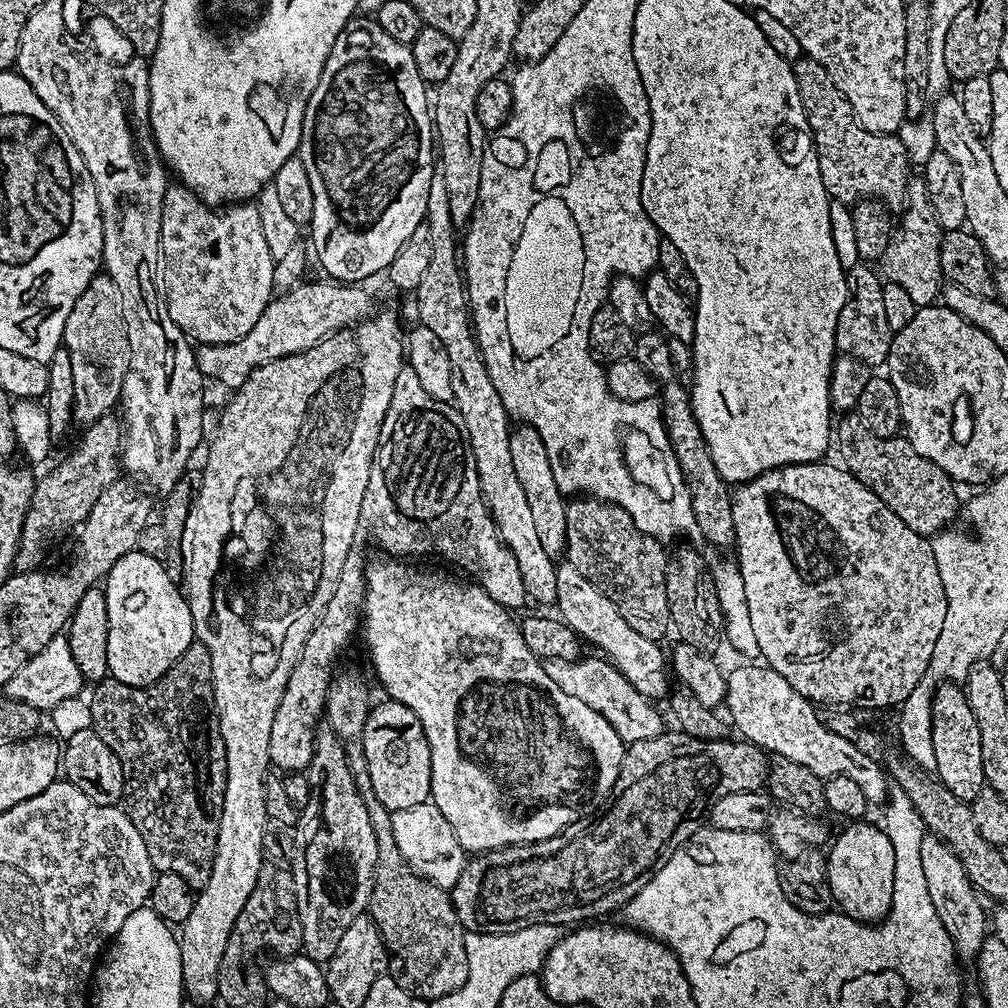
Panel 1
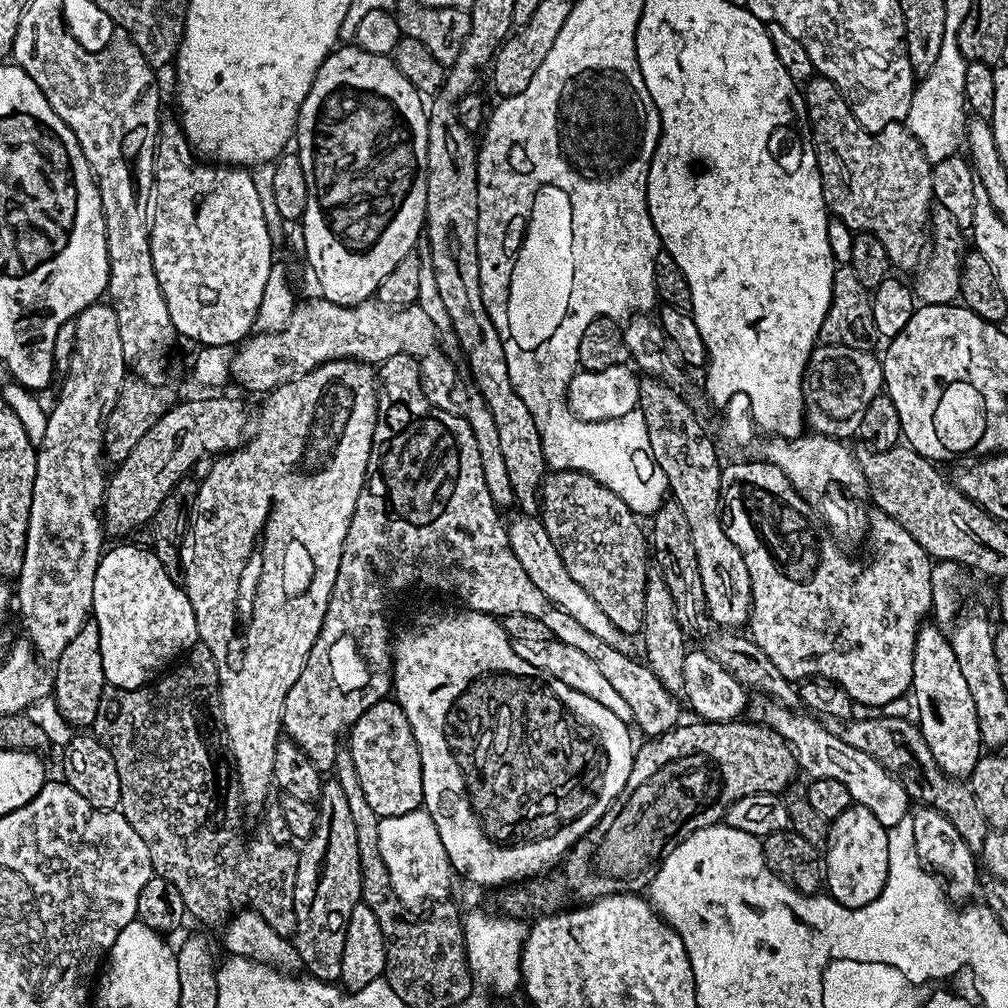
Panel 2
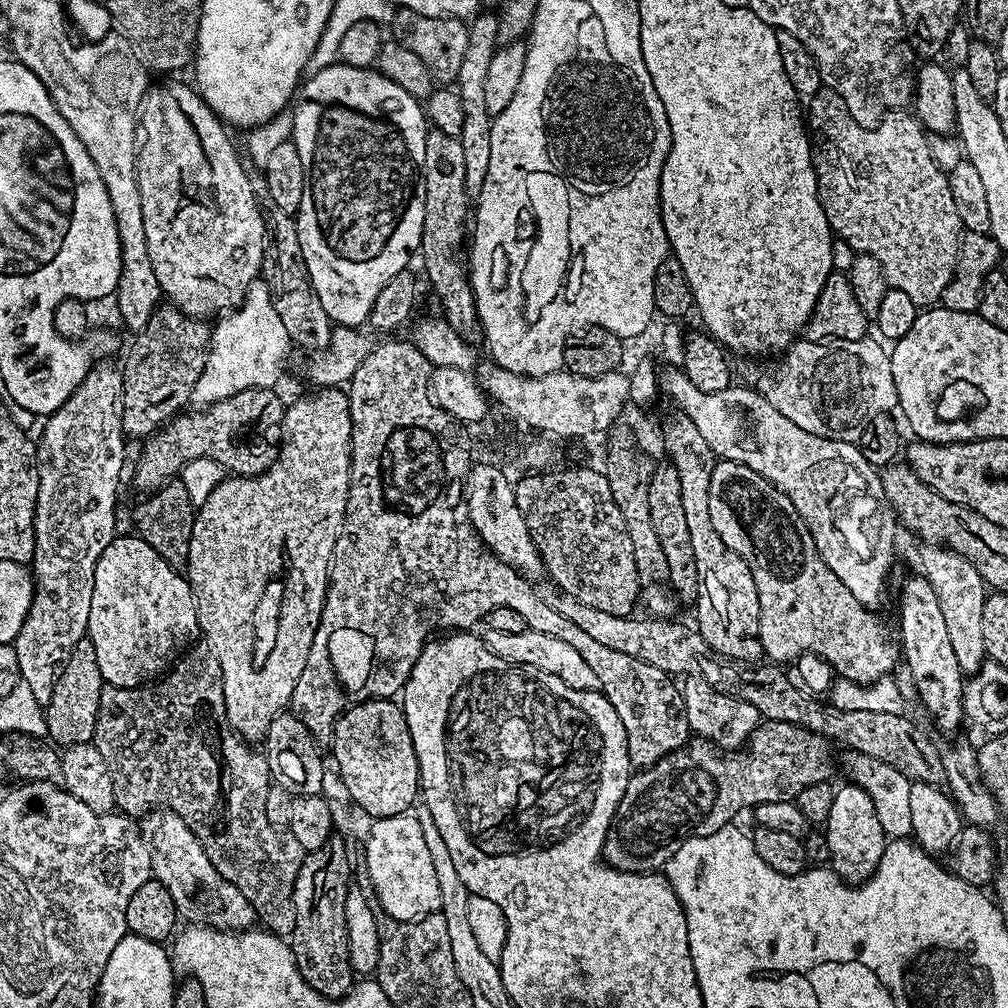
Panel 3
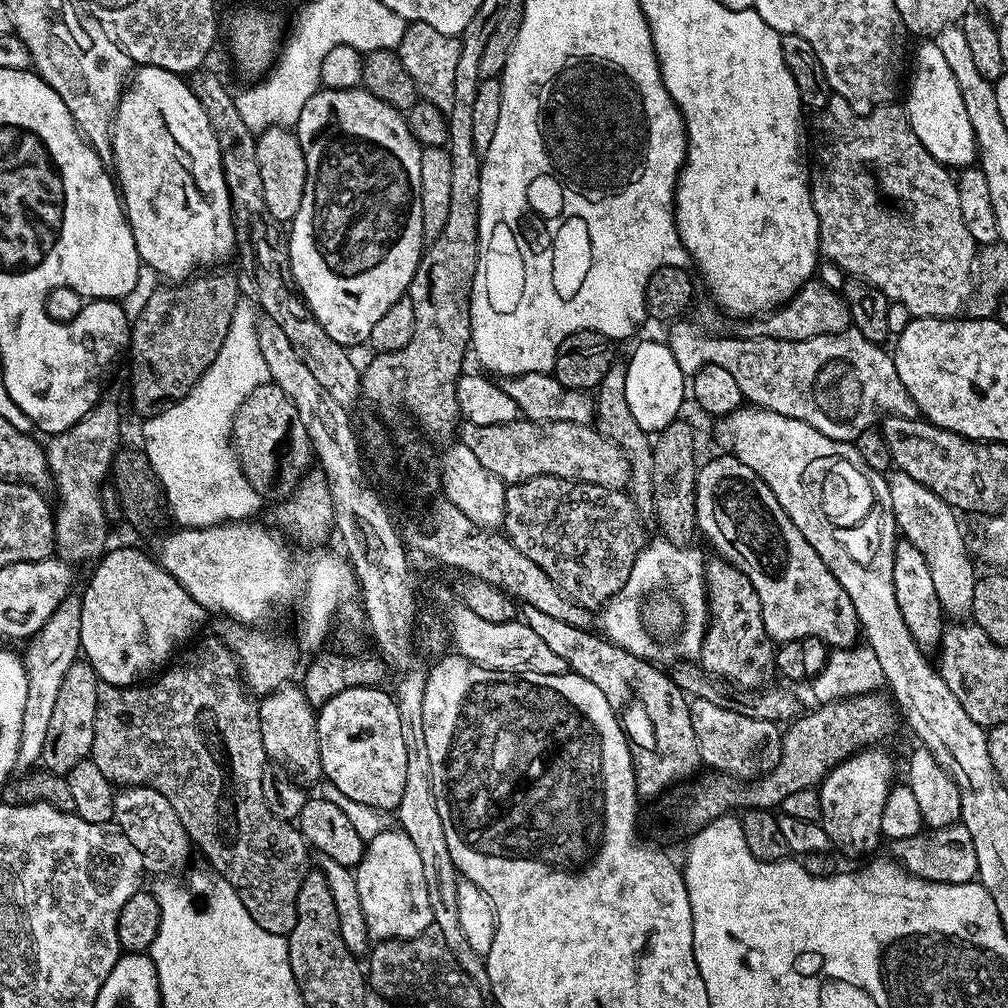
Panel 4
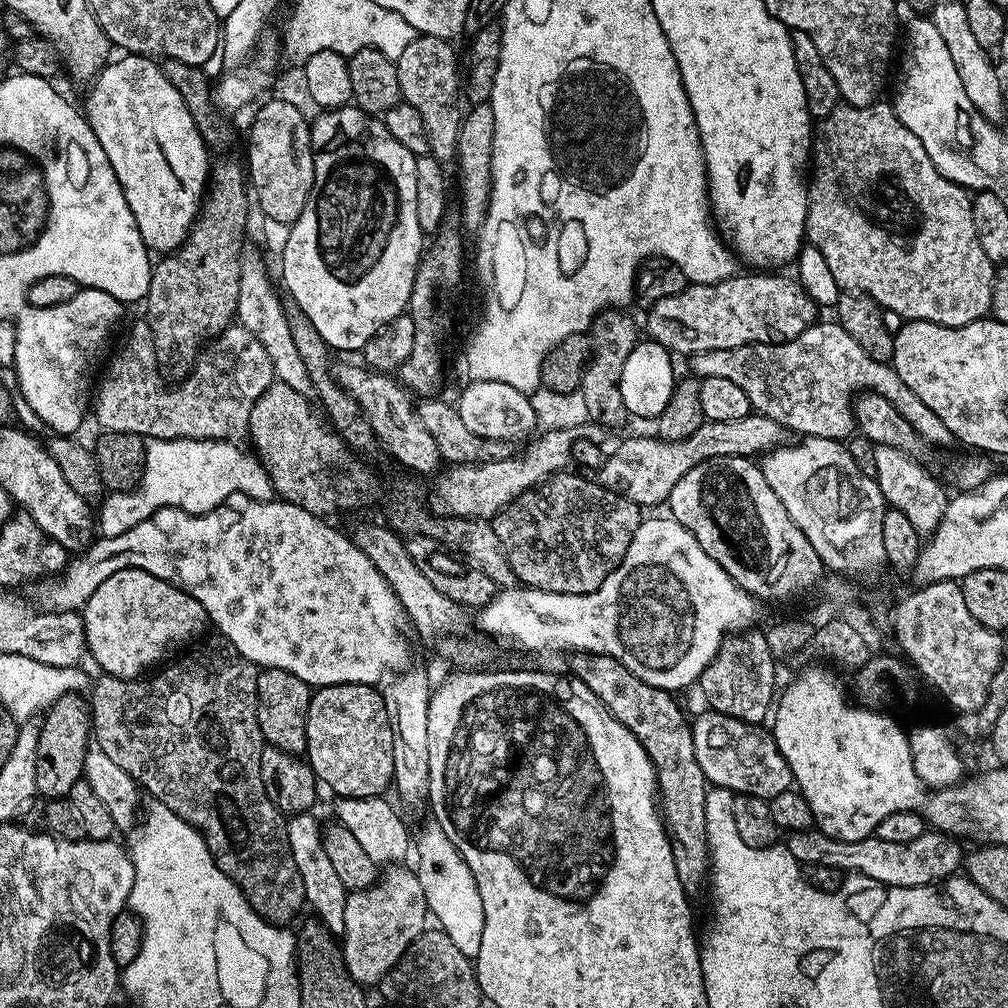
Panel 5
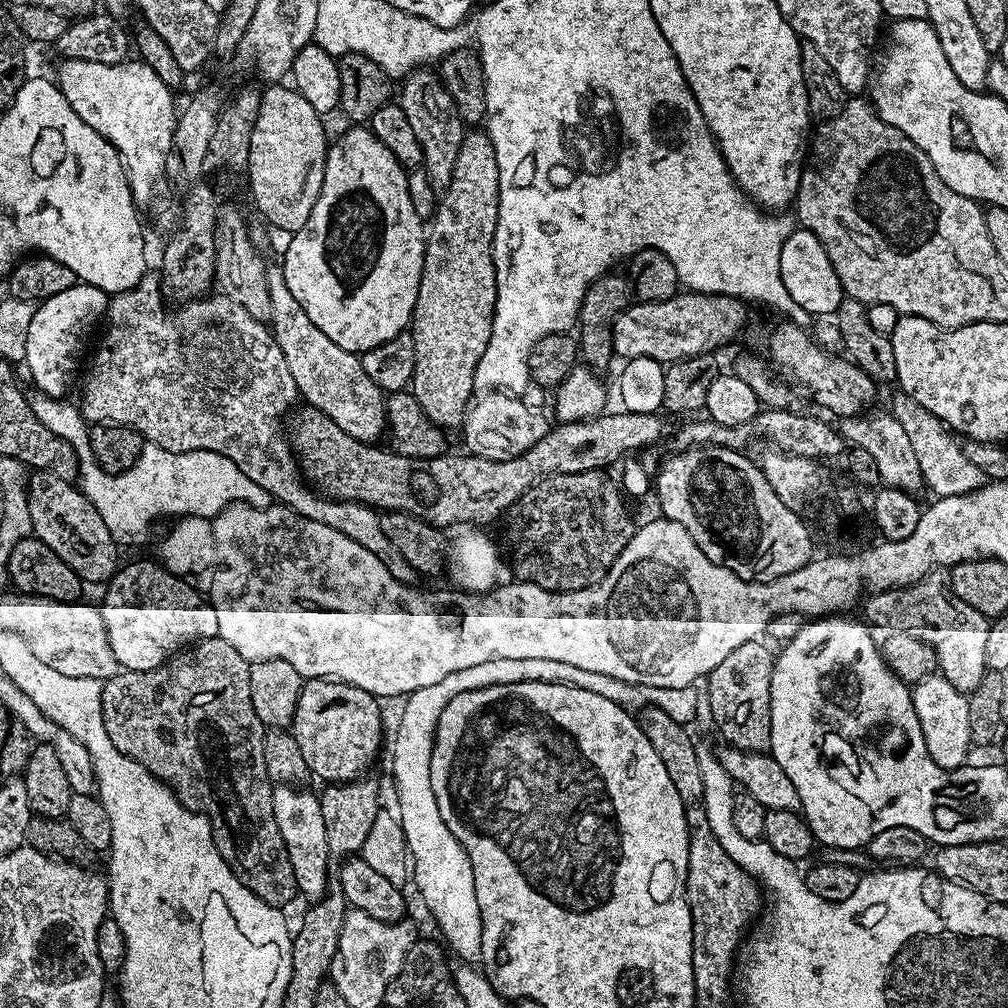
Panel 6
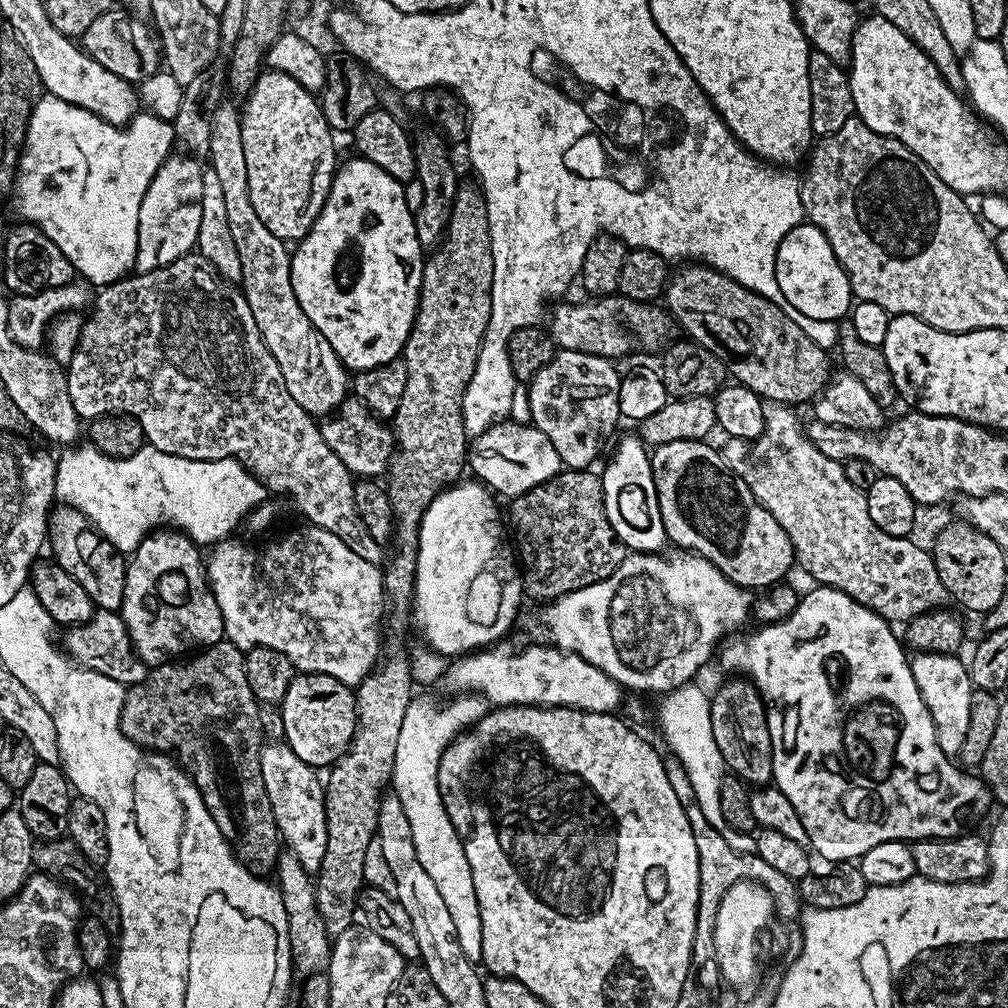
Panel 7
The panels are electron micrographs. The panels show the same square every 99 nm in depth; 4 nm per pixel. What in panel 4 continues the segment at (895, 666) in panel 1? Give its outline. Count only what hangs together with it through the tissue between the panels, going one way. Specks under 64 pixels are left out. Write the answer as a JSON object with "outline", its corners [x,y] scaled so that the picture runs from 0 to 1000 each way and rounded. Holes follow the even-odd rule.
{"outline":[[[714,451],[718,452],[710,452],[699,460],[697,457],[690,469],[690,523],[693,531],[698,531],[710,543],[709,551],[713,555],[723,556],[736,569],[740,569],[740,573],[744,573],[754,594],[756,617],[762,632],[767,637],[777,637],[807,631],[826,644],[848,640],[855,624],[843,597],[843,589],[835,585],[819,558],[812,554],[808,542],[796,534],[796,526],[784,518],[764,482],[760,482],[760,478],[756,478],[756,474],[752,474],[752,470],[748,470],[748,466],[744,466],[744,462],[737,460],[731,452]]]}

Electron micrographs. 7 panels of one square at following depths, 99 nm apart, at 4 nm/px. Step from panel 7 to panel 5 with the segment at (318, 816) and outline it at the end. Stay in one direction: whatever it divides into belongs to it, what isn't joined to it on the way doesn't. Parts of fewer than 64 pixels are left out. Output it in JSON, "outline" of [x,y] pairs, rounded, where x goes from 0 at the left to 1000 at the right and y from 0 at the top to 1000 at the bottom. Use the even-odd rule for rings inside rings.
{"outline":[[[310,808],[287,809],[284,813],[283,827],[288,843],[292,849],[292,859],[296,859],[296,867],[300,871],[302,880],[302,892],[305,900],[311,901],[313,912],[322,917],[331,927],[341,924],[343,915],[343,891],[345,882],[339,879],[339,875],[332,865],[327,851],[323,851],[323,843],[319,839],[318,814],[313,814]]]}

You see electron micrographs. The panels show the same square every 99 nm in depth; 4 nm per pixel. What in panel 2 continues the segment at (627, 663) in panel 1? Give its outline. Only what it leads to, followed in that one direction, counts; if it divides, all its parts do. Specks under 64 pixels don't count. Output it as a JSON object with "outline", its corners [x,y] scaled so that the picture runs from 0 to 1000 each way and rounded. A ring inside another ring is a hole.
{"outline":[[[512,510],[508,517],[503,517],[502,523],[504,537],[514,558],[518,560],[518,565],[526,569],[526,577],[530,577],[530,581],[534,581],[534,585],[538,585],[538,589],[542,589],[542,593],[550,597],[550,601],[562,605],[562,609],[565,609],[565,613],[571,614],[576,621],[581,621],[585,629],[597,633],[597,637],[609,641],[614,647],[628,646],[627,639],[623,636],[626,635],[624,628],[614,627],[609,617],[605,617],[600,606],[593,601],[593,597],[589,597],[589,593],[585,593],[585,589],[581,589],[581,585],[577,585],[577,581],[573,581],[573,577],[565,573],[562,565],[562,558],[558,558],[556,548],[550,542],[546,530],[542,530],[542,522],[536,517],[535,511]]]}

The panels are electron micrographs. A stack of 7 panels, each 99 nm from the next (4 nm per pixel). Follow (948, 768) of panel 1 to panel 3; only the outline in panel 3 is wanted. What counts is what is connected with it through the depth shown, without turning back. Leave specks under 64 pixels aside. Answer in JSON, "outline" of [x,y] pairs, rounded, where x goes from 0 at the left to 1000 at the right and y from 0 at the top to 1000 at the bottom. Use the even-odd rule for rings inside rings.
{"outline":[[[909,569],[909,571],[902,573],[901,584],[898,585],[897,592],[893,595],[893,635],[891,634],[891,643],[895,648],[896,658],[897,655],[901,658],[901,667],[905,670],[909,687],[913,689],[918,704],[925,709],[926,716],[937,726],[944,726],[952,717],[957,717],[956,681],[958,669],[950,661],[950,653],[946,649],[940,626],[938,626],[935,601],[931,598],[931,589],[927,589],[927,581],[923,581],[923,577],[915,569]]]}

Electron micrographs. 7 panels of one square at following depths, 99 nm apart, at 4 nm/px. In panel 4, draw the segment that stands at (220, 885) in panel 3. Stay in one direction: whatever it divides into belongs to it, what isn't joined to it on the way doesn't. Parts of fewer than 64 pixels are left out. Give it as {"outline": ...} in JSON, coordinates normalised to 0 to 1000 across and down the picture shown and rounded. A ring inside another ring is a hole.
{"outline":[[[123,780],[114,787],[111,799],[114,820],[123,825],[129,835],[133,835],[133,843],[141,847],[144,862],[148,866],[167,867],[170,861],[177,860],[186,851],[188,834],[187,826],[183,824],[183,816],[173,800],[169,800],[169,796],[157,788],[157,784]]]}

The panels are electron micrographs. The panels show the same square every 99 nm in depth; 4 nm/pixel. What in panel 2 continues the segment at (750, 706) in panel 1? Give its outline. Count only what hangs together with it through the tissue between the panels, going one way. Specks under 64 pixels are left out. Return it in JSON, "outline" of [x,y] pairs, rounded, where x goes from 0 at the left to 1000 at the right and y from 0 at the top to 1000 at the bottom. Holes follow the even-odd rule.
{"outline":[[[758,696],[754,702],[753,713],[762,721],[768,723],[786,742],[790,756],[799,771],[811,774],[812,772],[831,772],[836,776],[839,784],[843,784],[843,792],[854,802],[861,802],[877,821],[891,819],[895,812],[903,809],[903,795],[895,776],[887,772],[863,748],[855,748],[855,744],[847,744],[847,740],[839,740],[835,732],[831,732],[817,722],[816,717],[809,709],[789,706],[786,700],[779,700],[773,696]]]}

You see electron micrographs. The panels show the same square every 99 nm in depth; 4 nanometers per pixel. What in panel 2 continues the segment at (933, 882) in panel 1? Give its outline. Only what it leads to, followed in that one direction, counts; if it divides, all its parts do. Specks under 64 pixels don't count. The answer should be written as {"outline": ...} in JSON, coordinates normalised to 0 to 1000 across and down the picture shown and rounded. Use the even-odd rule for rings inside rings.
{"outline":[[[913,800],[904,807],[904,812],[907,815],[907,843],[911,847],[913,856],[922,865],[932,870],[940,886],[941,894],[963,894],[965,892],[963,889],[967,885],[969,888],[974,881],[974,865],[970,860],[969,846],[962,839],[958,839],[958,835],[954,835],[954,827],[946,823],[946,815],[942,815],[938,808],[926,802]],[[968,857],[970,862],[968,862]]]}

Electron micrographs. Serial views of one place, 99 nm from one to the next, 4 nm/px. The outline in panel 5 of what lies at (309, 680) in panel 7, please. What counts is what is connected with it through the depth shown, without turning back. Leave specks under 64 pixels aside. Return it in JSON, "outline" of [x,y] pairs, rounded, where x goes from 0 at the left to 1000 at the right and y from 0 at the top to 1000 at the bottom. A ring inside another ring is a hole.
{"outline":[[[328,679],[313,683],[306,701],[304,712],[304,736],[306,744],[304,755],[310,762],[314,775],[325,781],[334,791],[347,793],[367,793],[380,791],[391,775],[391,732],[390,711],[383,704],[380,689],[368,679]]]}

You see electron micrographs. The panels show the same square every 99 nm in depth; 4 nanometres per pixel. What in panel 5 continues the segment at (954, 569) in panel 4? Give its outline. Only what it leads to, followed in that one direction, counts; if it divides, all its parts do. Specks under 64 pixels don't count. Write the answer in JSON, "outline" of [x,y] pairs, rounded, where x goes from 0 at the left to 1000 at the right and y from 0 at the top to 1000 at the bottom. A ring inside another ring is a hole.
{"outline":[[[870,442],[867,446],[867,475],[873,483],[873,489],[877,491],[878,501],[895,506],[907,526],[923,530],[938,510],[942,488],[939,488],[913,459],[910,453],[901,452],[895,446],[887,446],[887,442]]]}

